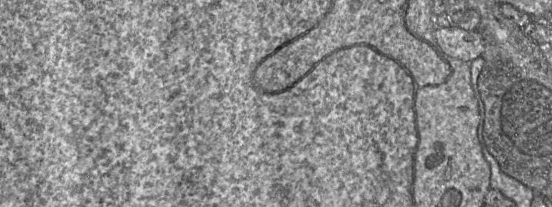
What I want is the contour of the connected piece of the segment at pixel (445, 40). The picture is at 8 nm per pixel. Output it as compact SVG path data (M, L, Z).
M458 25L436 28L435 39L445 54L468 63L484 52L483 38L478 30L468 31Z

